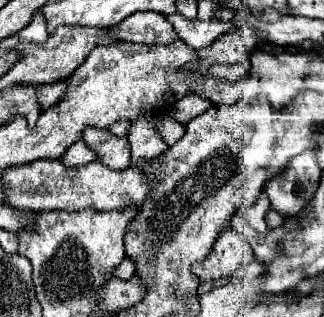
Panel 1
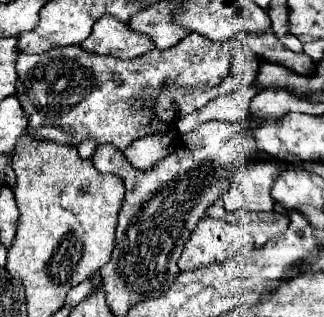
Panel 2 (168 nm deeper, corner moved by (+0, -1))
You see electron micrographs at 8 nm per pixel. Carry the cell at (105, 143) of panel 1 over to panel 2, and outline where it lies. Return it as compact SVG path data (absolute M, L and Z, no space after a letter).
M186 34L168 50L150 50L132 60L100 56L80 46L60 46L48 52L20 52L16 58L16 98L30 118L30 128L72 128L72 146L92 138L96 144L112 144L124 150L134 138L152 134L154 92L160 88L212 88L230 72L232 44L212 42L200 34Z

